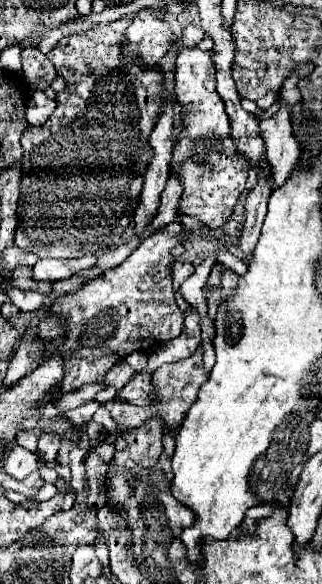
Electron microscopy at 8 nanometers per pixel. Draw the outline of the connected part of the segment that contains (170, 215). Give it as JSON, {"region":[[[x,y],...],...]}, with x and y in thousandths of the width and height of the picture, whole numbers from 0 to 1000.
{"region":[[[534,298],[522,305],[522,315],[503,329],[503,342],[497,342],[497,356],[491,356],[491,370],[478,370],[478,384],[466,384],[466,397],[453,397],[460,404],[484,394],[484,390],[503,390],[516,384],[528,384],[540,377],[540,370],[553,366],[553,349],[559,349],[559,336],[565,336],[565,308]]]}

